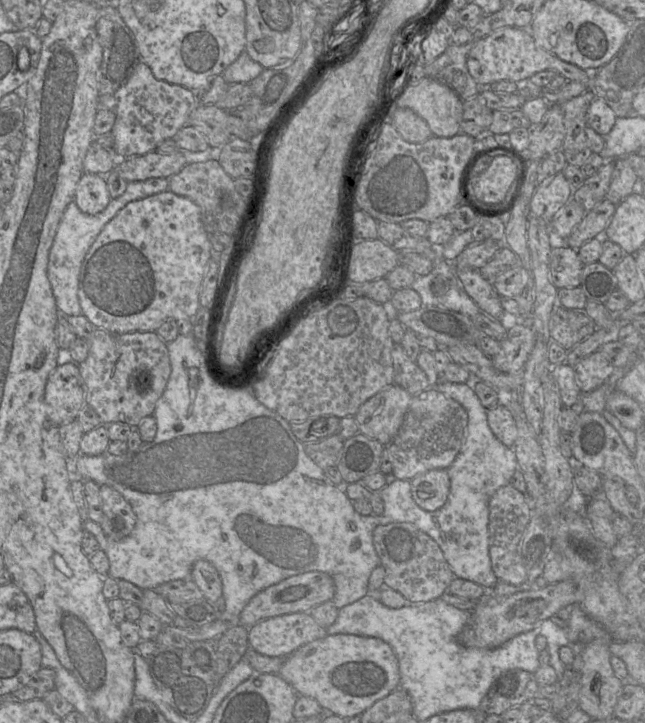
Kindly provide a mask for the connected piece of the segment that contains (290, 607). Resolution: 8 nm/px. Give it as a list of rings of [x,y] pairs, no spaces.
[[[312,571],[289,577],[255,594],[241,611],[239,626],[250,628],[262,620],[279,615],[309,612],[312,608],[332,600],[334,594],[334,581],[324,572]]]

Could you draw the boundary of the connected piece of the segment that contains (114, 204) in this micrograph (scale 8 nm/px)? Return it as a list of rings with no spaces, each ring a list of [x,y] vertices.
[[[150,178],[145,181],[129,182],[125,192],[111,199],[108,206],[96,215],[87,215],[80,211],[74,200],[67,206],[54,237],[47,268],[52,293],[61,315],[78,316],[82,314],[79,301],[79,276],[82,262],[104,226],[128,203],[169,190],[169,179]]]

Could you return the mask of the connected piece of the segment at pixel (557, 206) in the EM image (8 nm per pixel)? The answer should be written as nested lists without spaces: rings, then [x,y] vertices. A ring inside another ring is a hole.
[[[559,172],[540,182],[530,202],[530,214],[549,223],[555,214],[572,199],[573,189]]]

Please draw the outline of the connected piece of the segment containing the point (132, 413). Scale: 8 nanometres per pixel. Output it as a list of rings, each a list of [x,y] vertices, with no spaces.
[[[96,328],[89,339],[88,356],[78,366],[86,385],[86,404],[99,415],[101,425],[120,422],[133,428],[137,428],[143,418],[153,415],[171,374],[167,343],[156,332],[148,331],[112,334],[102,328]]]

